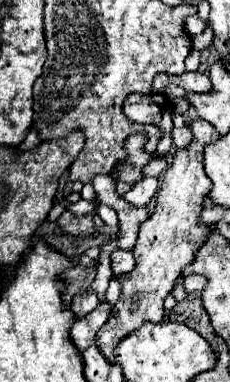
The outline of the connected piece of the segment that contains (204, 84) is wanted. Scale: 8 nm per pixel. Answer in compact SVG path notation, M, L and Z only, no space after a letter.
M185 72L181 76L157 76L157 80L153 82L153 90L161 92L165 84L175 84L191 92L211 92L211 80L207 74L201 72Z

